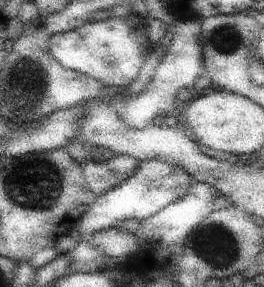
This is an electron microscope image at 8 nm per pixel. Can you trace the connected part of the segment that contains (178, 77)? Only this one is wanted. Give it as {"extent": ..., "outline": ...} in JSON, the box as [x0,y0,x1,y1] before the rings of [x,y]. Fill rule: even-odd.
{"extent":[118,19,205,129],"outline":[[[186,19],[175,20],[175,34],[171,46],[159,62],[154,76],[143,93],[126,104],[118,104],[118,112],[121,119],[128,125],[137,129],[144,128],[152,122],[159,121],[162,117],[176,113],[176,95],[182,88],[192,89],[196,80],[205,72],[204,43],[202,42],[202,20]]]}

